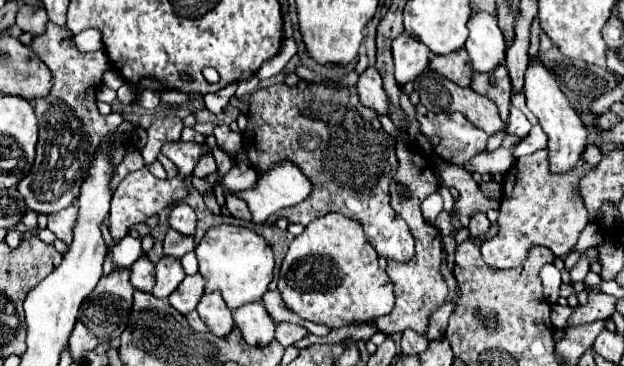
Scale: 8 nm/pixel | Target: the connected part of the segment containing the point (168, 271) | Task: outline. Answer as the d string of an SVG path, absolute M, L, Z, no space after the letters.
M162 257L156 263L156 285L152 289L152 295L158 297L158 299L168 297L182 283L184 277L186 277L186 273L182 269L180 259Z

